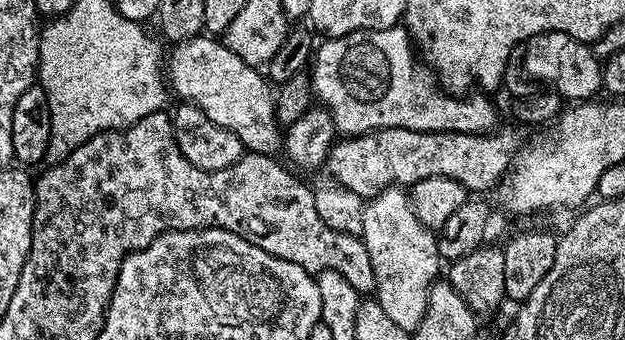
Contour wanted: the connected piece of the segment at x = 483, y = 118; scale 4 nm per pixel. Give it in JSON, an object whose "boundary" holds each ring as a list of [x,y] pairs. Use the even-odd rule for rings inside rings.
{"boundary":[[[402,25],[377,31],[355,31],[337,39],[325,38],[323,42],[321,47],[319,44],[315,48],[314,58],[310,63],[312,94],[318,100],[319,106],[331,113],[341,136],[369,135],[371,131],[382,131],[391,127],[411,131],[453,131],[466,135],[483,135],[497,126],[496,107],[484,96],[487,94],[476,93],[480,95],[460,99],[464,97],[457,97],[445,90],[432,68],[418,61],[412,39]]]}

